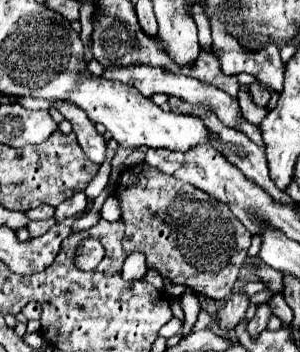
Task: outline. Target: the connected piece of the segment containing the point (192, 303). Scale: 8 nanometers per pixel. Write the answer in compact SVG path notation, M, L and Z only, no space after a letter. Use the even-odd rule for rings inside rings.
M187 288L187 292L181 296L181 308L185 310L185 322L183 322L183 334L189 334L193 324L197 322L197 314L201 310L199 300L193 296L193 292Z

